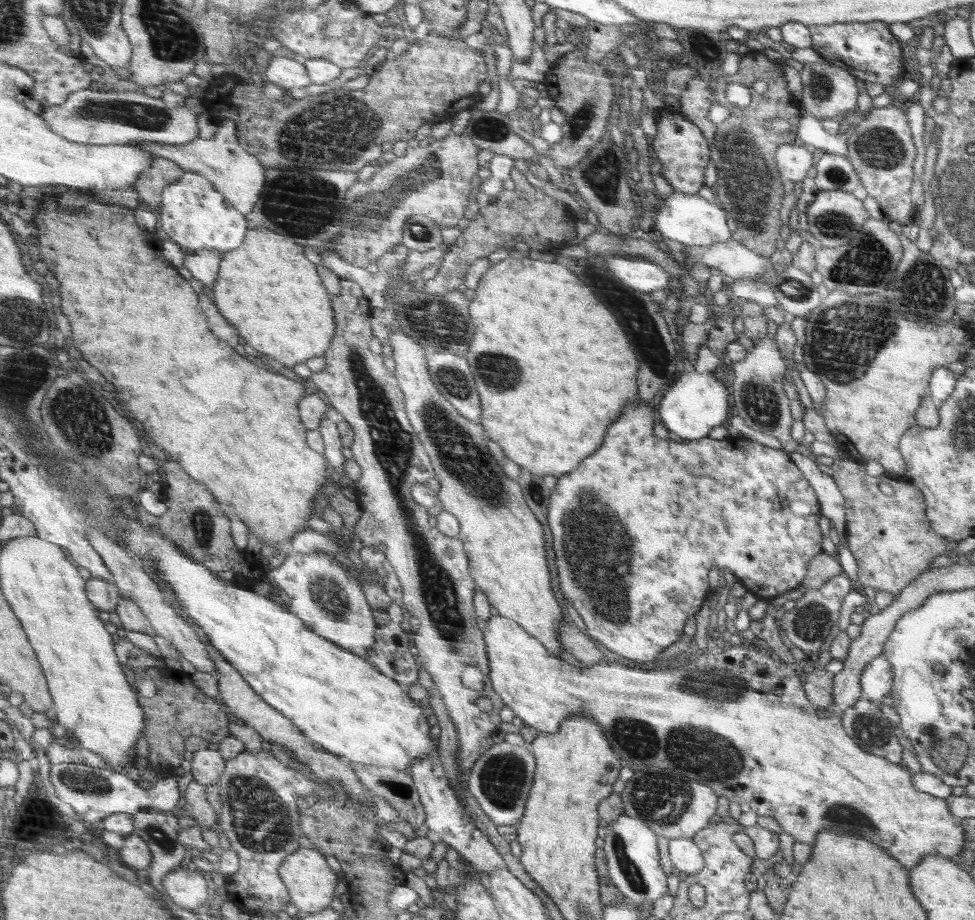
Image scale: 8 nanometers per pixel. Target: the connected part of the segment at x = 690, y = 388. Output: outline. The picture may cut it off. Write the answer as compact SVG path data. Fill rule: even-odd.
M695 370L682 373L672 384L661 393L657 401L658 417L668 432L686 441L700 441L708 437L708 434L716 426L724 424L728 418L728 396L722 380L714 373L700 374Z

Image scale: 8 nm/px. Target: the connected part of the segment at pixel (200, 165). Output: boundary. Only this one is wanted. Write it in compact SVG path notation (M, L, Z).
M229 120L220 125L219 131L211 138L197 138L188 144L175 145L166 143L138 142L144 150L152 150L157 156L177 162L186 171L205 175L226 195L242 214L252 212L260 192L265 185L265 167L253 154L246 152L237 137L237 124Z

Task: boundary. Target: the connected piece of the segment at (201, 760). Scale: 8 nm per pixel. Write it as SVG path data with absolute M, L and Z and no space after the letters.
M208 748L195 753L192 762L194 780L208 787L218 784L228 760L219 750Z

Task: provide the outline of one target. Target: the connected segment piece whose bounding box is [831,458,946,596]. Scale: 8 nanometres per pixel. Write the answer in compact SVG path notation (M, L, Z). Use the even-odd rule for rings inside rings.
M850 458L847 460L836 459L834 460L834 465L831 466L834 474L832 477L836 486L840 489L840 492L843 494L845 500L845 515L846 515L846 540L847 545L852 552L852 556L856 559L858 565L858 584L862 584L864 587L872 587L877 590L886 590L896 596L901 592L902 589L906 588L906 586L912 584L914 580L920 576L920 574L924 574L928 571L928 564L936 558L936 556L940 556L940 554L944 554L944 550L946 550L946 546L944 546L944 538L941 535L938 535L936 531L933 530L932 523L928 519L928 515L926 510L928 508L927 501L923 491L918 486L914 486L912 482L908 480L904 480L901 477L895 477L894 475L880 475L870 476L866 473L866 469L864 464L856 463L852 461Z

